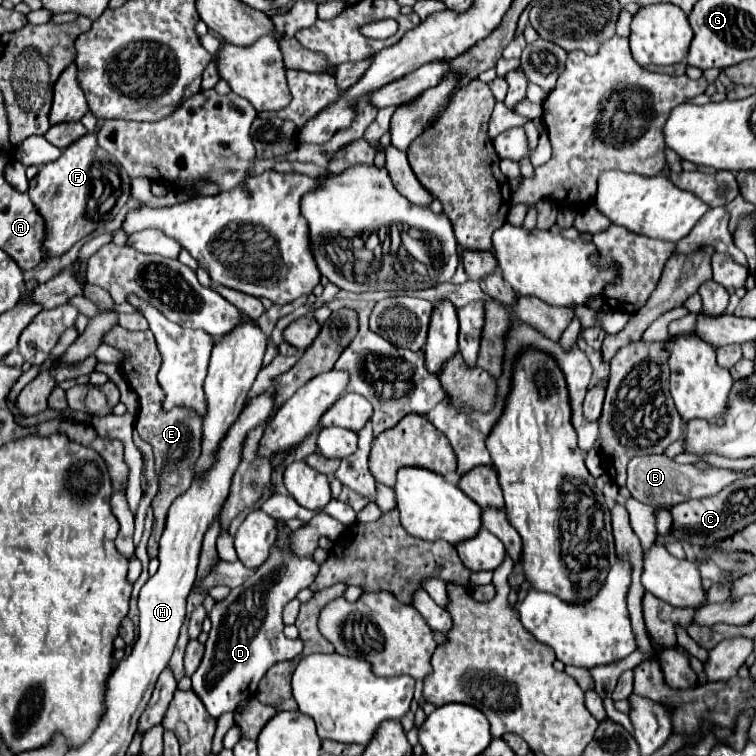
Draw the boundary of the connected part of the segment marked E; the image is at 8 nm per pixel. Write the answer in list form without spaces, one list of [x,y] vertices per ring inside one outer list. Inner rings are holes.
[[[113,326],[109,332],[105,332],[103,342],[115,346],[115,348],[123,348],[129,352],[129,358],[123,362],[123,374],[129,382],[129,386],[137,392],[139,396],[139,414],[137,414],[137,432],[139,436],[151,444],[153,448],[153,456],[155,456],[155,472],[159,478],[159,492],[151,502],[151,508],[155,512],[155,524],[153,524],[153,532],[151,538],[147,542],[147,554],[149,558],[157,558],[157,544],[161,538],[161,532],[165,528],[165,518],[167,518],[167,510],[171,506],[171,502],[183,494],[195,474],[195,464],[201,456],[201,440],[203,440],[203,420],[195,414],[189,412],[187,408],[173,408],[171,412],[167,412],[163,408],[163,392],[161,386],[157,382],[157,372],[161,366],[161,354],[157,350],[155,344],[155,336],[151,330],[145,332],[129,332],[121,326]]]

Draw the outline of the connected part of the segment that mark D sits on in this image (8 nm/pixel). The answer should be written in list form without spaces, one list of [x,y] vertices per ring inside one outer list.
[[[285,522],[279,524],[281,536],[269,554],[269,560],[255,572],[253,578],[249,578],[249,582],[233,588],[225,600],[215,602],[209,614],[211,632],[205,642],[205,654],[191,680],[193,690],[213,718],[219,718],[223,712],[235,712],[241,700],[255,696],[259,680],[273,664],[293,660],[303,650],[301,640],[285,638],[281,612],[285,604],[299,594],[299,590],[313,584],[319,566],[313,562],[313,558],[291,554]]]

